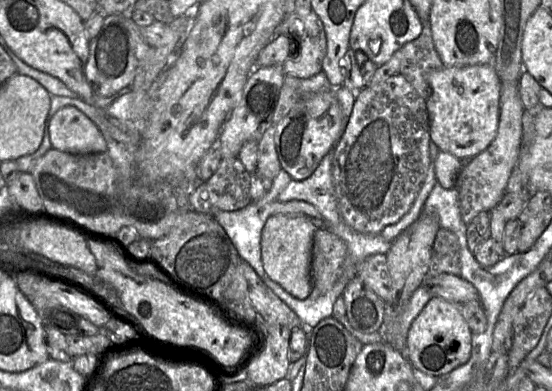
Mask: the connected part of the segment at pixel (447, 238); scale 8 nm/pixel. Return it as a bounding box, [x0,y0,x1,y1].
[429,228,460,276]

